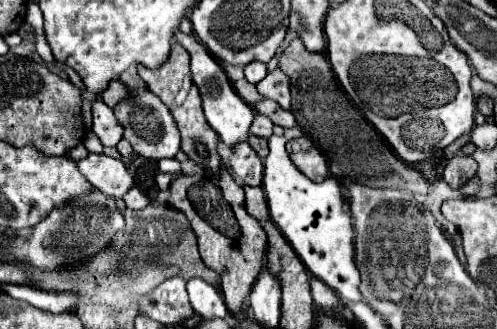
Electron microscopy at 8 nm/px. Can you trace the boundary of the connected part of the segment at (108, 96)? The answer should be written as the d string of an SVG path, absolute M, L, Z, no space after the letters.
M116 78L116 80L112 80L112 82L110 82L108 90L104 90L102 100L104 100L110 108L114 108L116 104L120 104L120 102L128 100L128 96L132 96L130 86L128 86L128 84L124 84L122 80L118 80L118 78Z

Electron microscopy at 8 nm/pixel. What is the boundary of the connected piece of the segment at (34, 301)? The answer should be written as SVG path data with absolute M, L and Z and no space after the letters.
M6 284L2 290L16 300L48 312L66 312L76 306L76 292L50 292L44 288L24 288L24 284Z

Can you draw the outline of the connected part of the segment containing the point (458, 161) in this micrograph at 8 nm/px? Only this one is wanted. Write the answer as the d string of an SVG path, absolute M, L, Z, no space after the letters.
M456 154L452 156L444 170L442 170L442 178L452 186L452 188L460 188L466 180L470 180L476 174L478 166L476 160L472 156L464 156L464 154Z

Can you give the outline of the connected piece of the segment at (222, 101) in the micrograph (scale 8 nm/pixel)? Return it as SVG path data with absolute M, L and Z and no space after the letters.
M182 32L176 34L176 38L180 40L180 44L188 50L192 62L190 62L190 68L192 68L192 80L194 84L198 86L200 90L200 98L202 98L202 108L204 108L204 116L206 116L206 122L210 124L210 128L220 134L220 138L226 142L228 148L234 148L238 142L244 142L248 140L248 132L250 132L250 126L252 126L252 120L254 120L254 110L250 104L246 104L238 94L236 90L232 88L226 72L222 70L222 66L216 62L216 58L194 38L194 36L186 36Z

